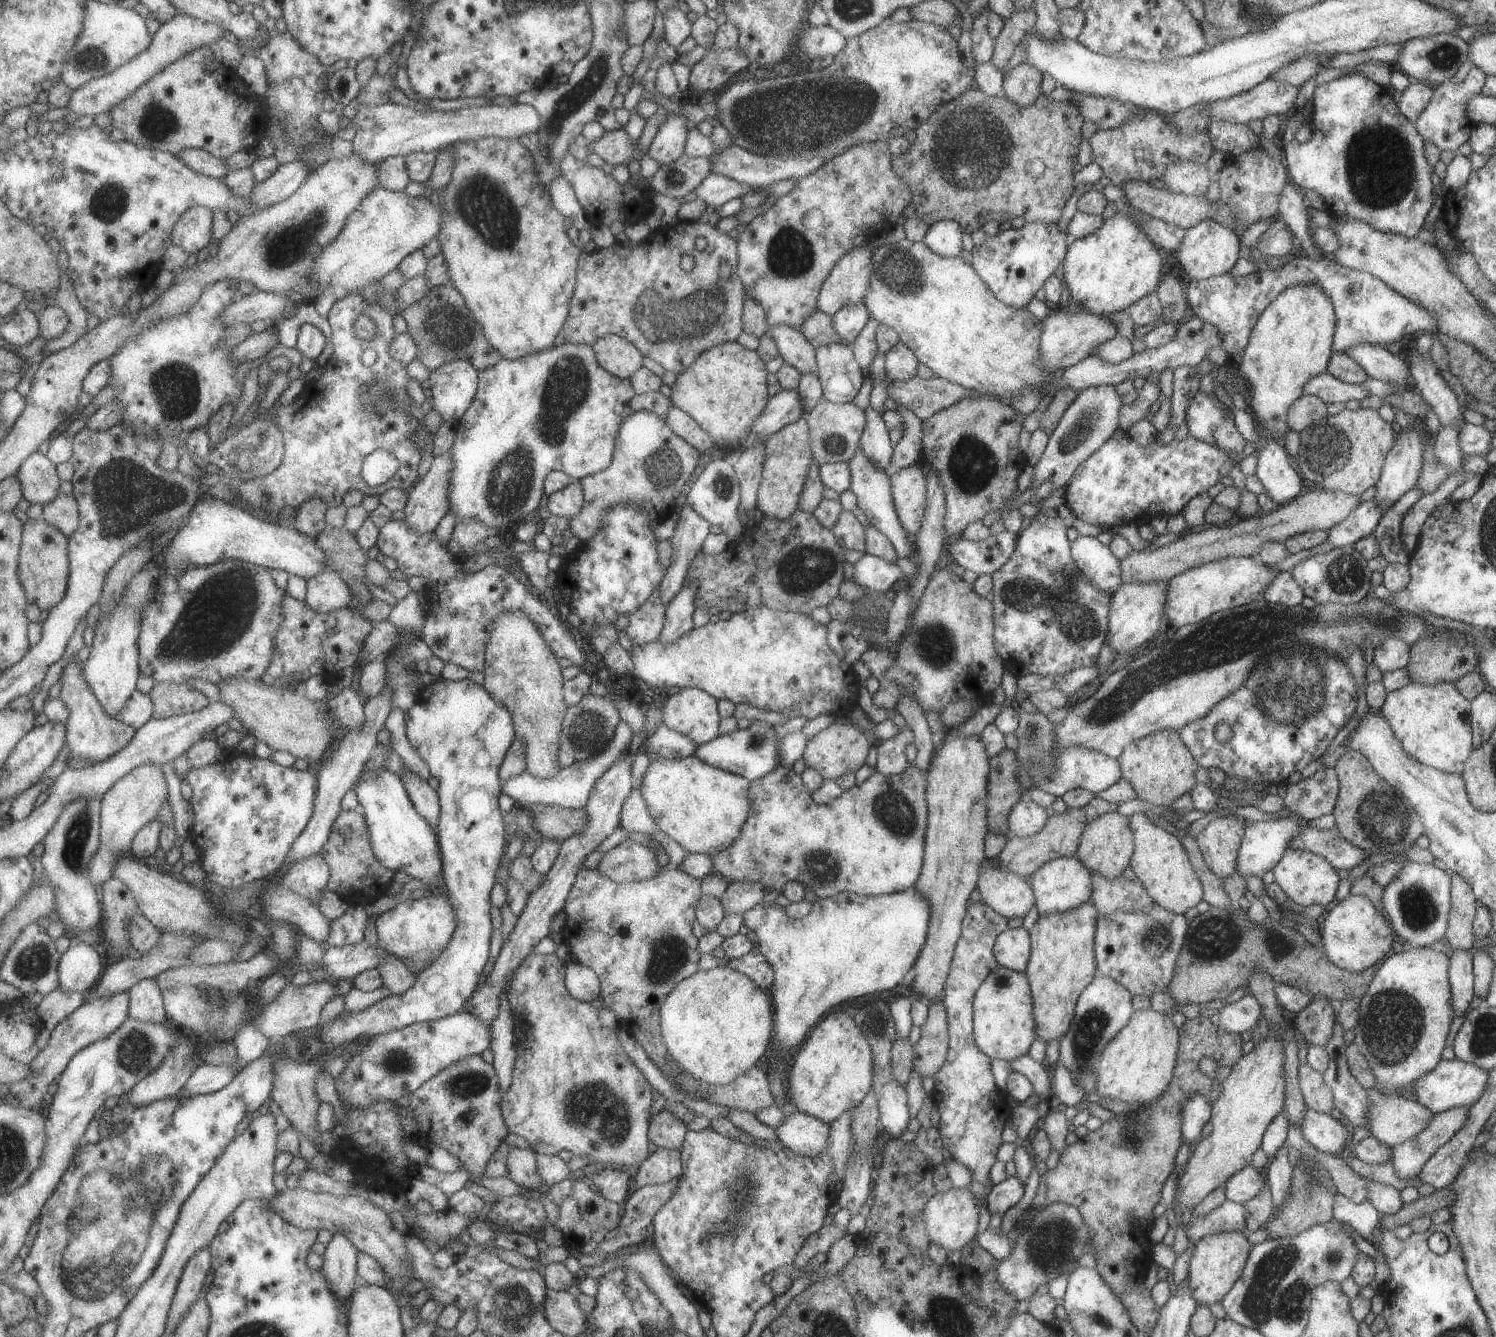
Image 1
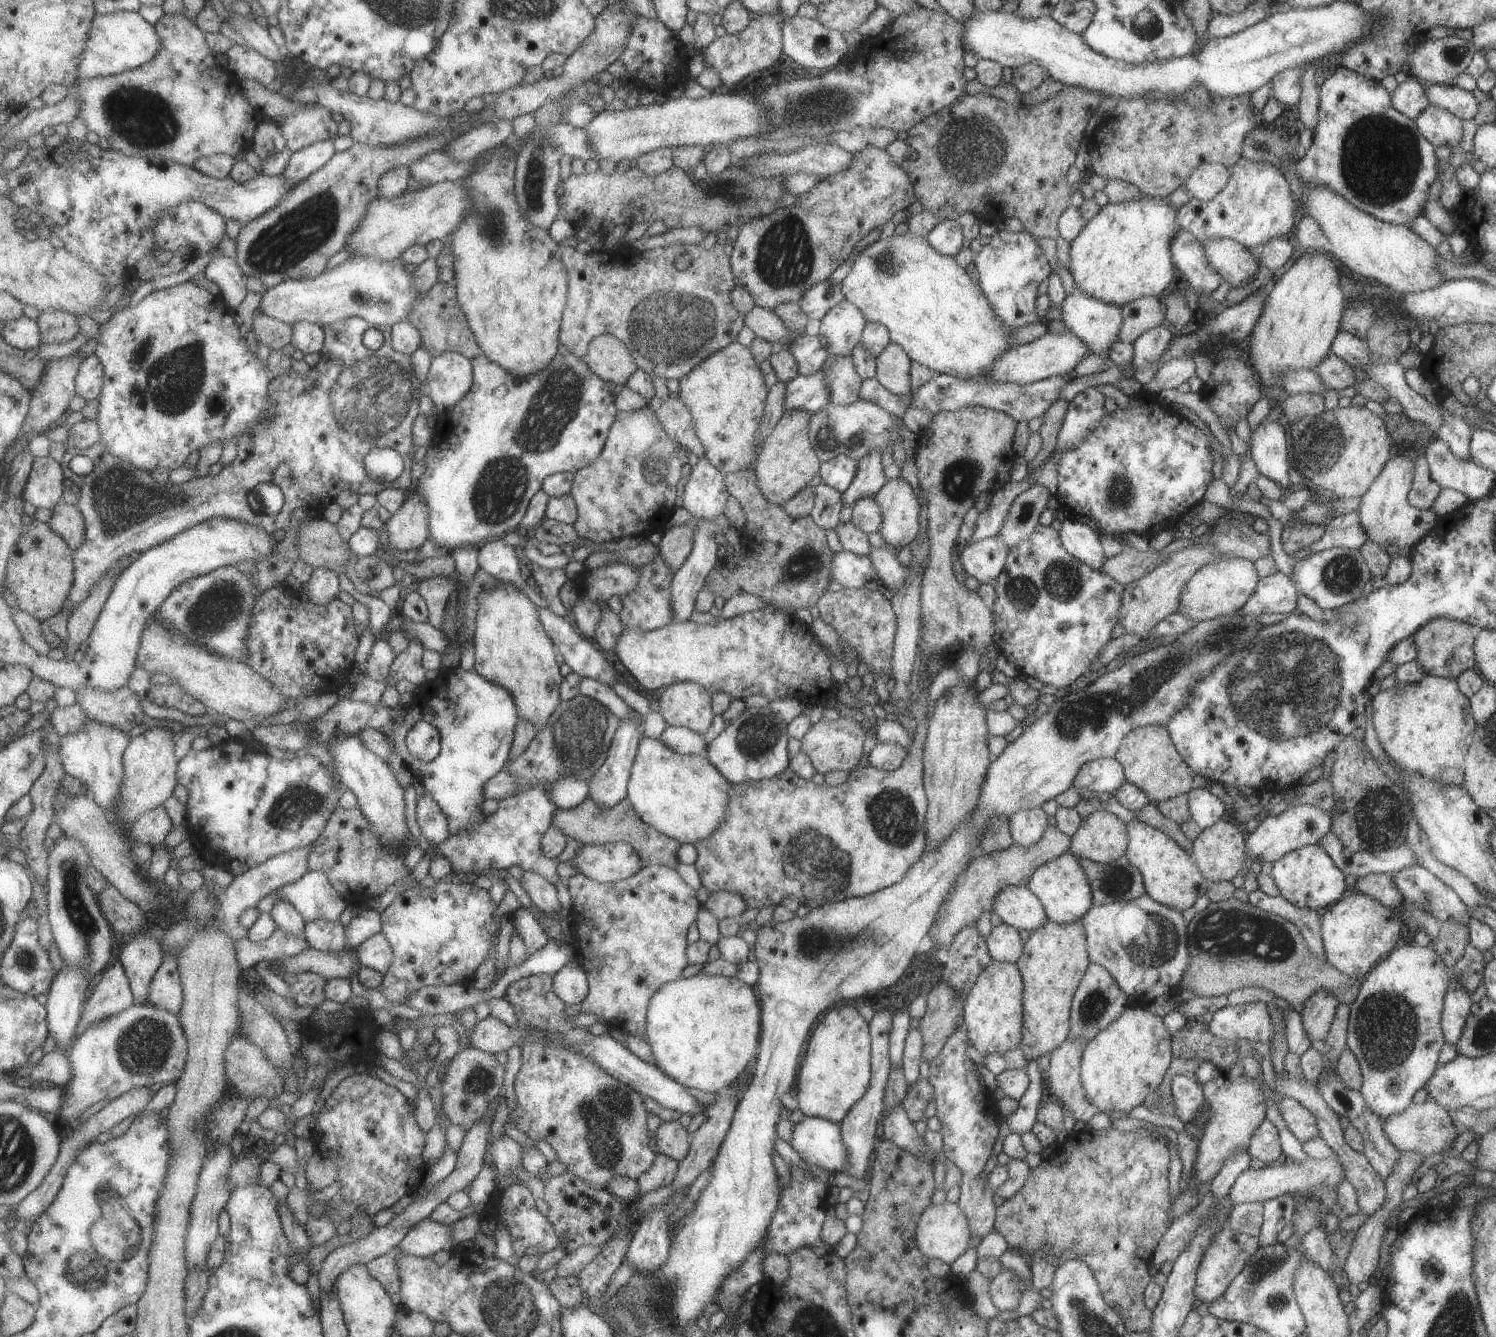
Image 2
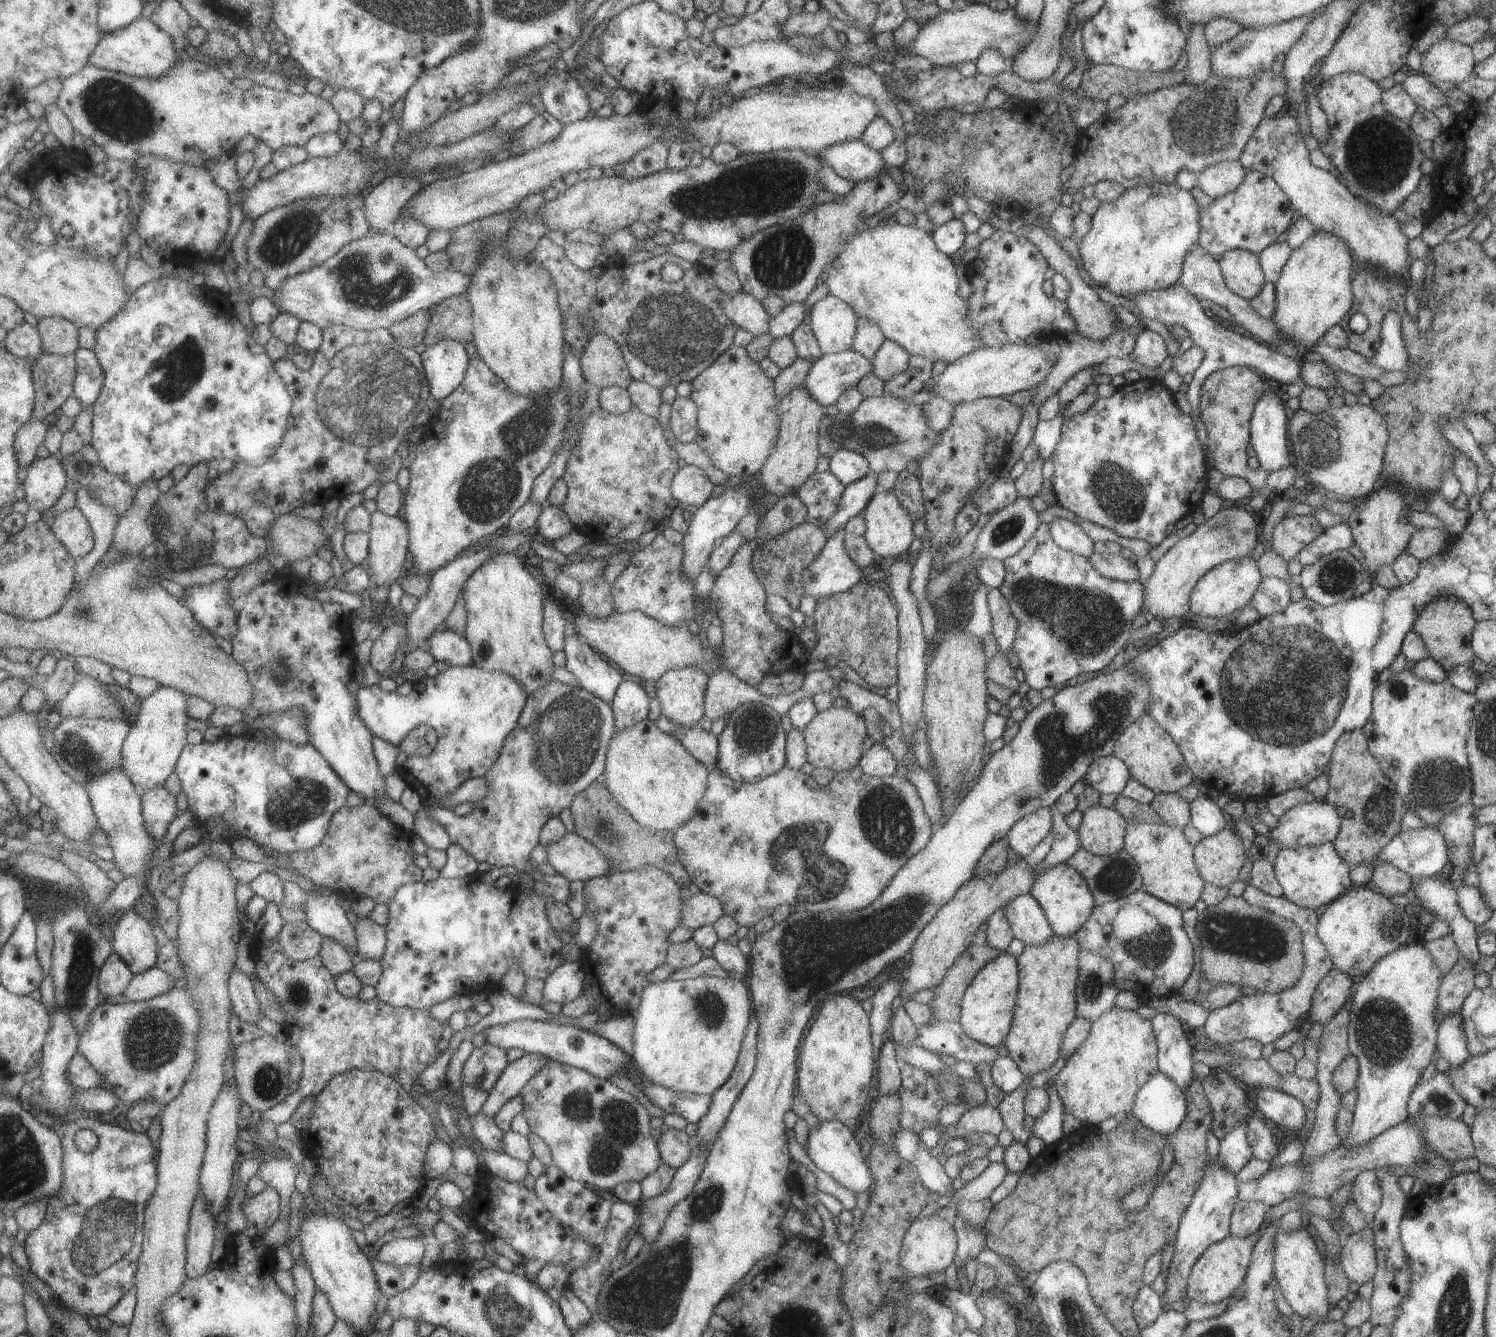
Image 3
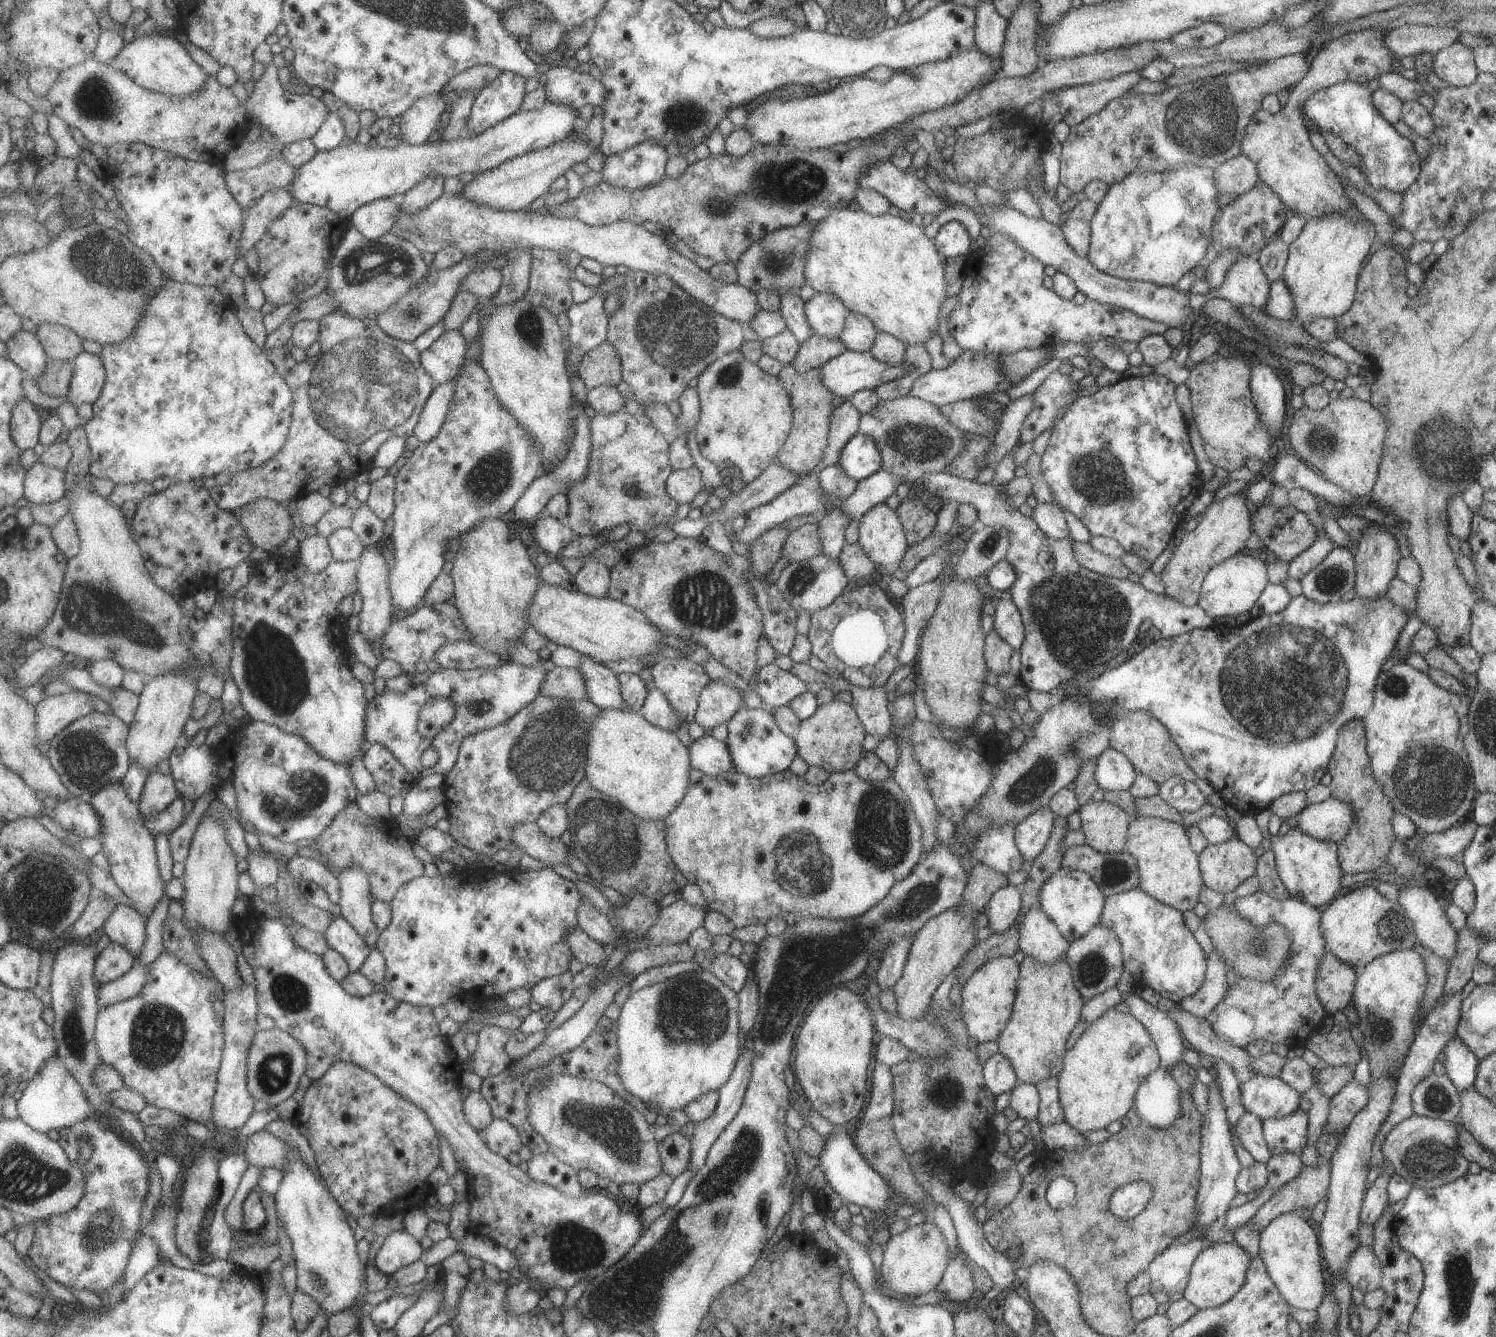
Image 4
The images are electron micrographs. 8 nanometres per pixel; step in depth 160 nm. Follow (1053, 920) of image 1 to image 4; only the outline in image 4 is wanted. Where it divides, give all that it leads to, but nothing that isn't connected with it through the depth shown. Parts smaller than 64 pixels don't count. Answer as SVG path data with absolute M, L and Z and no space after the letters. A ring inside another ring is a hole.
M1026 956L1018 966L1011 1017L1007 1020L1005 1028L1001 1030L996 1044L998 1053L1009 1062L1018 1081L1035 1085L1041 1080L1058 1077L1066 1052L1065 1042L1075 1025L1080 1022L1080 1012L1084 1001L1073 985L1069 964L1064 959L1057 960L1057 964L1047 966Z

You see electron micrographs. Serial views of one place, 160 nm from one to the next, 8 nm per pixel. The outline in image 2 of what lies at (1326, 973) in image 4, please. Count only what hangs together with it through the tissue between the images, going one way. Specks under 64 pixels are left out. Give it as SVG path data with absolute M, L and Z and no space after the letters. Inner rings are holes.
M1321 990L1312 994L1303 1003L1300 1017L1305 1034L1310 1041L1324 1040L1338 1004L1338 1000L1331 993Z

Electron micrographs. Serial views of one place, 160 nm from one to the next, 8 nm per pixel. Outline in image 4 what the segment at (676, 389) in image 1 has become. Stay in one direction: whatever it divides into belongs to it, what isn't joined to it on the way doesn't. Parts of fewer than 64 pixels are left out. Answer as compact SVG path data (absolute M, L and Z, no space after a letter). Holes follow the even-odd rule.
M732 351L724 356L721 356L718 360L711 362L709 366L707 366L701 375L697 378L697 397L700 403L700 416L696 423L696 432L695 432L695 440L697 441L697 446L699 448L699 452L703 456L703 458L707 459L709 462L714 463L716 466L720 468L731 465L733 468L739 468L739 474L741 474L741 479L745 484L751 482L751 480L755 480L769 464L775 463L777 458L777 452L779 452L787 439L789 430L791 430L792 424L792 411L791 404L789 403L789 398L785 393L785 390L781 388L780 381L772 375L766 374L759 370L755 363L748 362L741 356L741 352Z

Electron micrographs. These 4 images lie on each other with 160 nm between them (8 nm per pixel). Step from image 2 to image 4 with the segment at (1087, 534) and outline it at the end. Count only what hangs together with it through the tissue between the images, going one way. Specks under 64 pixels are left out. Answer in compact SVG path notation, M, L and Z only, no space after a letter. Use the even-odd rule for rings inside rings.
M1037 502L1032 510L1031 518L1043 535L1053 540L1070 538L1064 514L1053 502Z

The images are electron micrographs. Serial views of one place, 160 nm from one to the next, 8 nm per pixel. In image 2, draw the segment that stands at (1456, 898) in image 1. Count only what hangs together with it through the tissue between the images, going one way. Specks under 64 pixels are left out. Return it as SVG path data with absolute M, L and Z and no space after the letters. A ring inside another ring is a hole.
M1445 919L1439 924L1433 950L1441 957L1443 964L1451 970L1469 944L1468 929L1455 919Z

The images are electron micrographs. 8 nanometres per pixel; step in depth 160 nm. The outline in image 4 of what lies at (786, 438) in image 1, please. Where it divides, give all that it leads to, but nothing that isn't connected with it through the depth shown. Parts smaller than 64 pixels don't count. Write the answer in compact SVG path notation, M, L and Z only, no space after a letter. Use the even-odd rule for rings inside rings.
M785 364L776 378L789 398L792 411L791 430L781 450L777 452L776 462L791 470L793 474L805 475L816 469L823 455L823 448L827 446L831 400L834 395L821 384L820 368L811 368L799 373L795 372L791 364Z

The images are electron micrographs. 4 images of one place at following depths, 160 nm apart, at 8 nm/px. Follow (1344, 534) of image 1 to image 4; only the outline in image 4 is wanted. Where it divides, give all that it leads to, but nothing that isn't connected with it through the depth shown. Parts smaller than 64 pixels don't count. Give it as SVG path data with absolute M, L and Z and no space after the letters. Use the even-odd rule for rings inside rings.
M1321 532L1306 550L1303 550L1299 556L1295 556L1295 559L1289 562L1286 579L1301 580L1307 572L1315 568L1329 554L1334 548L1333 546L1334 543L1327 534Z

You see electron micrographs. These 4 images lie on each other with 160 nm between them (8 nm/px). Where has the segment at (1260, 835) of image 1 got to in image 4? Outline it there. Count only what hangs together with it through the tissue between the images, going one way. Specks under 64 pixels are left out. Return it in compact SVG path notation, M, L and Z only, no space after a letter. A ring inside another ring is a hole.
M1335 798L1310 804L1297 814L1296 828L1317 840L1339 843L1353 822L1353 808Z

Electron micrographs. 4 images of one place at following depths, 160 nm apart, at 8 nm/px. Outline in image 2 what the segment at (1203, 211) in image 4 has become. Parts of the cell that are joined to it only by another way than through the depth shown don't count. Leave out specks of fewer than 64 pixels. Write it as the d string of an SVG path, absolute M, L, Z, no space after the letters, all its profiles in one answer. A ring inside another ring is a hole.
M1144 196L1142 199L1128 200L1118 203L1107 203L1107 205L1102 206L1099 209L1099 212L1096 212L1095 216L1092 216L1085 223L1085 226L1083 226L1081 232L1079 232L1079 234L1070 242L1070 259L1068 262L1068 270L1073 277L1074 286L1083 291L1083 294L1086 294L1095 300L1100 300L1105 304L1115 305L1119 308L1121 308L1124 304L1141 297L1160 298L1168 289L1177 285L1178 282L1178 273L1177 270L1173 268L1174 264L1172 263L1169 252L1171 239L1173 239L1175 231L1180 228L1180 226L1176 223L1176 216L1177 211L1173 210L1173 208L1167 204L1165 198L1161 199L1158 197Z

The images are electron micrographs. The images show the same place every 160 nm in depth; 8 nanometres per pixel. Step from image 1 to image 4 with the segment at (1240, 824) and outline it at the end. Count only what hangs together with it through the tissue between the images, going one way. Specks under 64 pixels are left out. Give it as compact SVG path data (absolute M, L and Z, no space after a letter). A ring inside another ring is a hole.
M1233 836L1223 844L1205 846L1197 856L1202 883L1214 892L1227 894L1256 875L1253 849Z

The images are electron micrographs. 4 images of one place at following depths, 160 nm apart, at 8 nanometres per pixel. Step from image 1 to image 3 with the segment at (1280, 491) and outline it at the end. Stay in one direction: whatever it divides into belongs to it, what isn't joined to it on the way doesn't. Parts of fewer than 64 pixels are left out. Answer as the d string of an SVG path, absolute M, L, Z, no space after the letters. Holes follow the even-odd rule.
M1267 388L1255 402L1249 428L1249 441L1259 467L1271 473L1291 461L1288 420L1279 397Z

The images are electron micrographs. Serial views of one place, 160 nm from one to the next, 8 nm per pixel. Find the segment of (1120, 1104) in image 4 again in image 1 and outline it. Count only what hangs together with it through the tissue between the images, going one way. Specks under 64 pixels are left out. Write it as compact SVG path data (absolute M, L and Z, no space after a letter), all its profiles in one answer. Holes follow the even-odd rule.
M1152 1009L1131 1013L1123 1028L1105 1045L1096 1070L1096 1093L1101 1099L1147 1104L1166 1091L1173 1076L1178 1027L1169 1016Z

